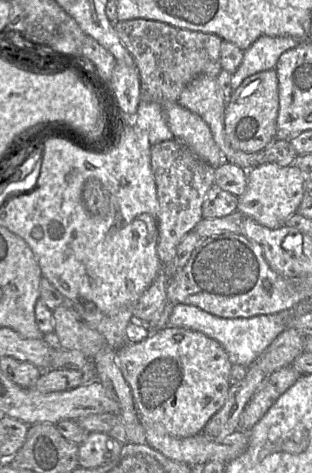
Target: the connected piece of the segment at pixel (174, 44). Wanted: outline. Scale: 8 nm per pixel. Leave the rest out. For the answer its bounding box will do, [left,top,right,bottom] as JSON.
[114,19,222,106]

